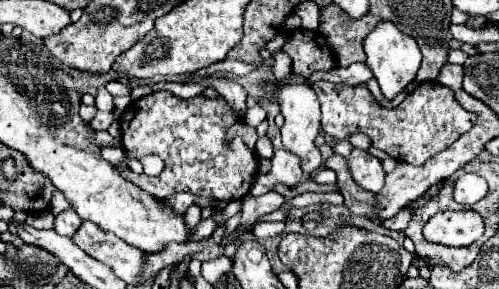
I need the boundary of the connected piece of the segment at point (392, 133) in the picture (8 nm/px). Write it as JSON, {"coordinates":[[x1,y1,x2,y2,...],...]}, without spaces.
{"coordinates":[[291,74,289,80,285,82,313,86,321,102,321,114,323,114,321,128,325,134,333,136,335,140,345,140,355,132,363,132,371,138,375,148,385,150,395,160,409,162,413,166,423,166,429,158,449,148,475,122,475,114,463,110,455,100,453,90,447,90,447,86,441,86,439,82,419,84,411,94,407,94,407,98,397,108,391,110,377,104,367,84,347,86,347,84,331,84,327,80,311,82,309,78,295,74]]}

